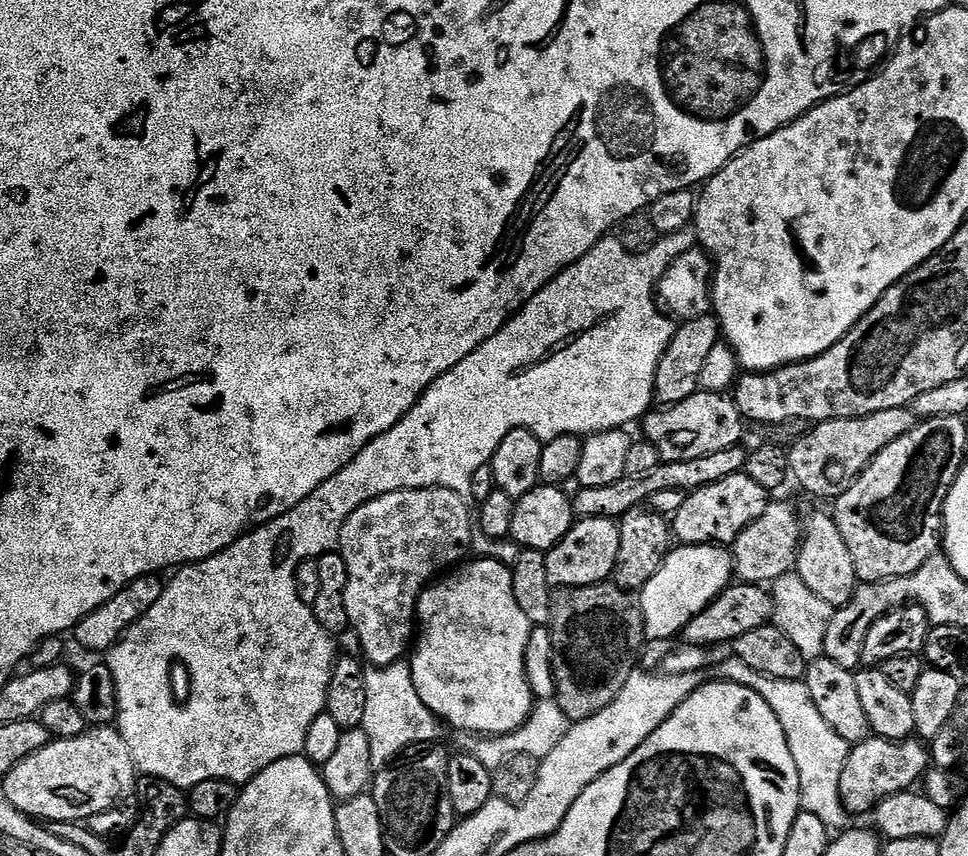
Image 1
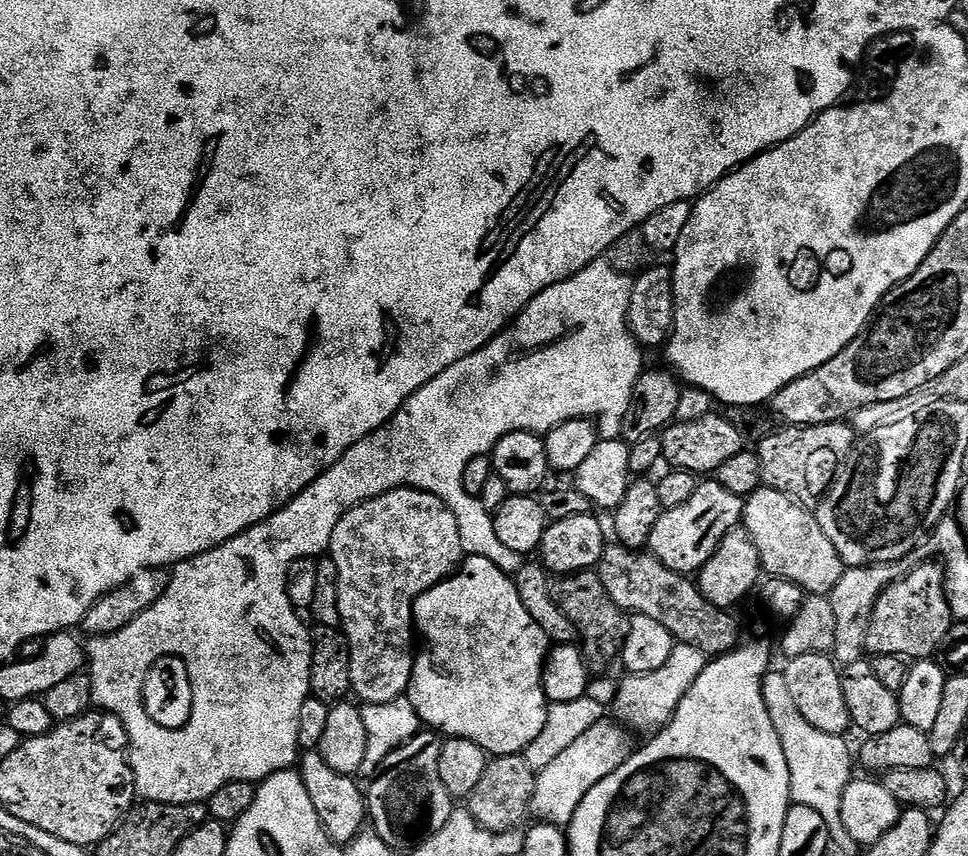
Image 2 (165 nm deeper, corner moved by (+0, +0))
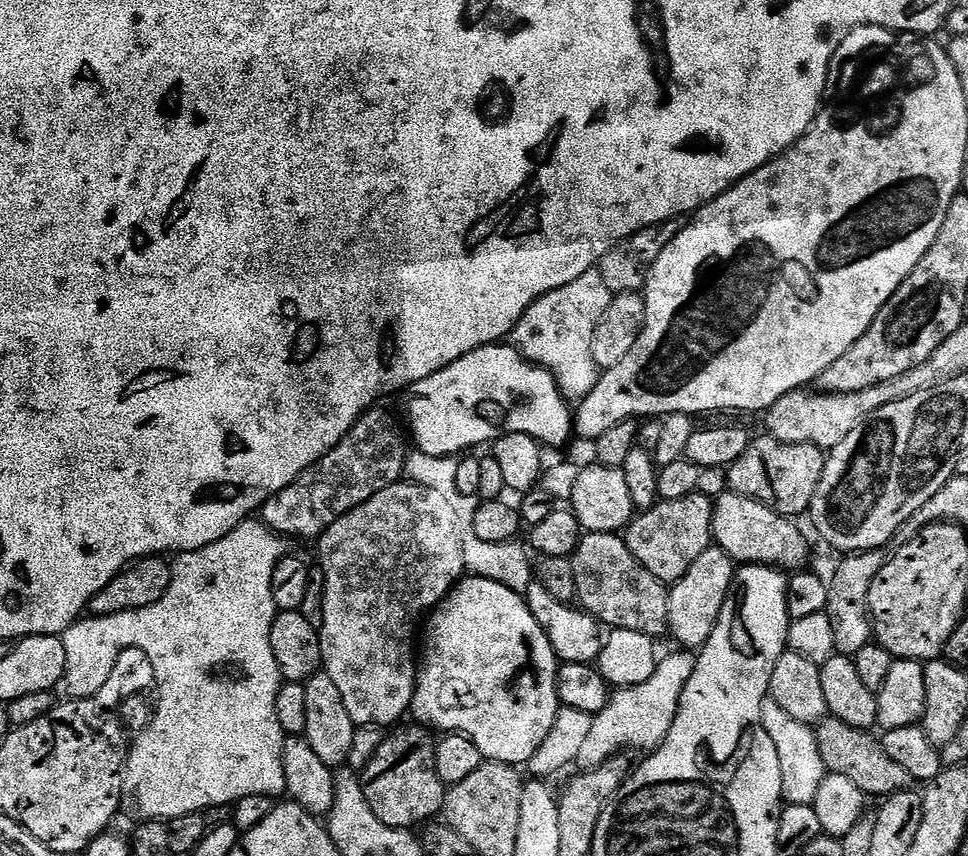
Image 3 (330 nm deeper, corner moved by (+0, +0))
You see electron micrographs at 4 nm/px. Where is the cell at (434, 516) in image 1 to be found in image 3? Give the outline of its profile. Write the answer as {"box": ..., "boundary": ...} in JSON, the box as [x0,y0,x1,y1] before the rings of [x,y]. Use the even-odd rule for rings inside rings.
{"box":[318,482,466,728],"boundary":[[[401,482],[338,518],[319,537],[318,566],[324,572],[322,626],[318,629],[322,668],[338,686],[357,728],[395,725],[409,715],[418,671],[418,648],[412,645],[416,623],[466,572],[456,516],[442,494]]]}

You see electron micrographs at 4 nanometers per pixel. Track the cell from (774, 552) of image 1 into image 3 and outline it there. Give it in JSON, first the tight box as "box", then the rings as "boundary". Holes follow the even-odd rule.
{"box":[668,546,734,650],"boundary":[[[713,546],[699,558],[694,558],[690,570],[686,570],[686,574],[671,585],[668,594],[668,632],[680,643],[677,645],[681,649],[699,650],[704,647],[718,622],[718,614],[722,614],[722,606],[732,588],[733,575],[734,561],[721,548]]]}

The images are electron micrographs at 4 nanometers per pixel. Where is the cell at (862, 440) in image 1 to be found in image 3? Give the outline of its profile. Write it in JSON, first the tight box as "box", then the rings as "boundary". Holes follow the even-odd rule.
{"box":[727,434,825,518],"boundary":[[[767,434],[761,437],[761,440],[753,439],[749,443],[742,458],[728,465],[727,487],[789,518],[809,511],[818,490],[818,482],[822,482],[825,449],[815,448],[812,444],[783,444]]]}

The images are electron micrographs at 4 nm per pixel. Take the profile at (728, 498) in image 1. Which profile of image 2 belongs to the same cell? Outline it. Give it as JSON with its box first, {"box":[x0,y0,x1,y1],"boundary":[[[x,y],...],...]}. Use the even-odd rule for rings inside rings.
{"box":[648,478,744,574],"boundary":[[[708,478],[700,483],[698,490],[694,490],[694,495],[682,506],[665,508],[664,513],[658,518],[658,522],[654,524],[654,534],[650,536],[648,548],[651,555],[656,556],[658,562],[662,562],[662,566],[681,574],[696,574],[706,566],[706,562],[710,562],[710,558],[714,554],[714,550],[718,550],[722,538],[726,538],[726,534],[730,534],[743,519],[744,500],[738,494],[731,493],[716,478]]]}

